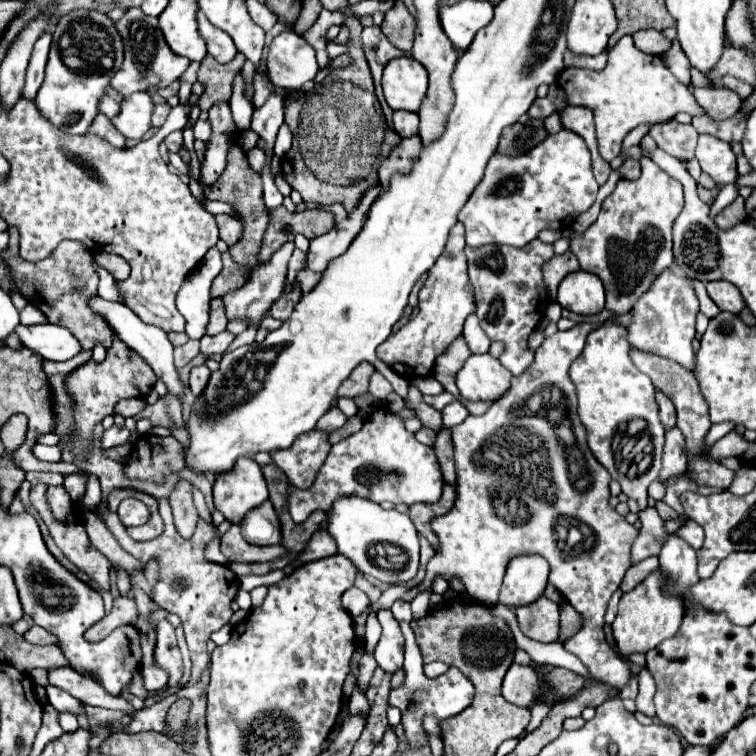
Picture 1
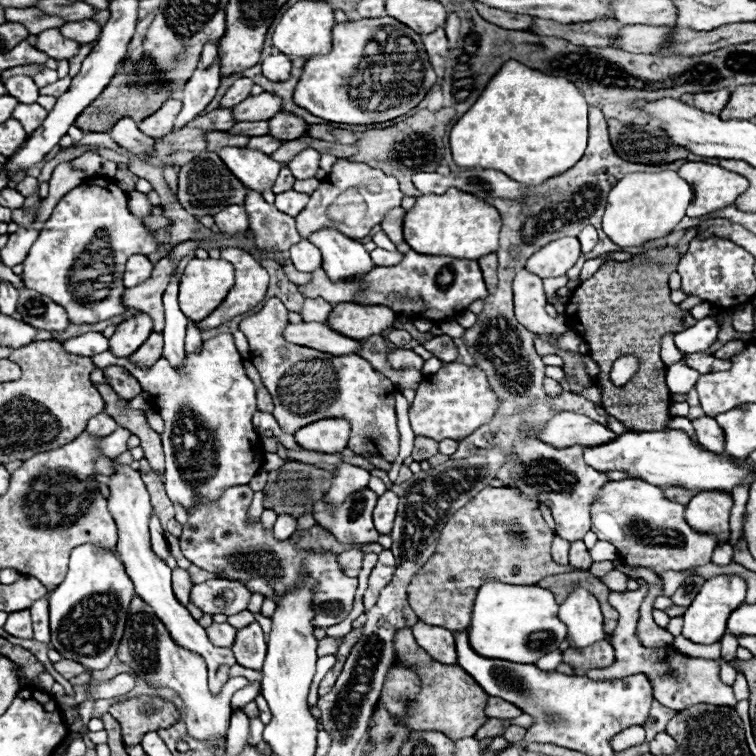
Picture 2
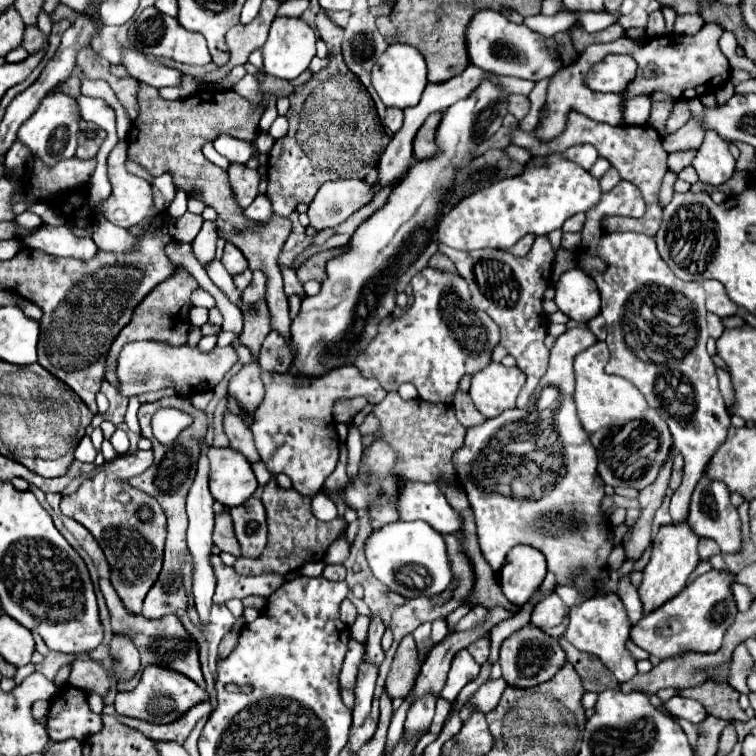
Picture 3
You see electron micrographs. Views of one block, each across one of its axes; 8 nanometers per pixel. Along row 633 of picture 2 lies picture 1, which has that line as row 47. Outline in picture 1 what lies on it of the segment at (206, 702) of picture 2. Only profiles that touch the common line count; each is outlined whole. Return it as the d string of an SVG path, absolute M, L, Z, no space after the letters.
M132 8L124 14L122 20L116 22L116 28L124 40L124 64L112 78L110 86L112 90L124 100L134 92L154 92L160 88L170 86L174 80L178 80L184 70L188 68L190 60L176 56L168 46L166 40L158 28L158 18L146 16L140 8Z

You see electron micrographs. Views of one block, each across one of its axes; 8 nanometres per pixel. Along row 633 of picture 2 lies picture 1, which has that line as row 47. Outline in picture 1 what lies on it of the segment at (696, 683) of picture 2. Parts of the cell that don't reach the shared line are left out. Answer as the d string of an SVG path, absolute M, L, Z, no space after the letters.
M624 36L608 52L608 64L604 70L594 72L588 68L566 68L558 76L558 84L568 96L568 104L588 106L596 116L596 134L600 154L610 162L620 154L624 136L640 126L654 126L670 120L678 112L688 112L692 118L704 116L704 108L698 106L694 94L676 80L676 76L662 64L660 56L648 56L640 52L632 36Z

